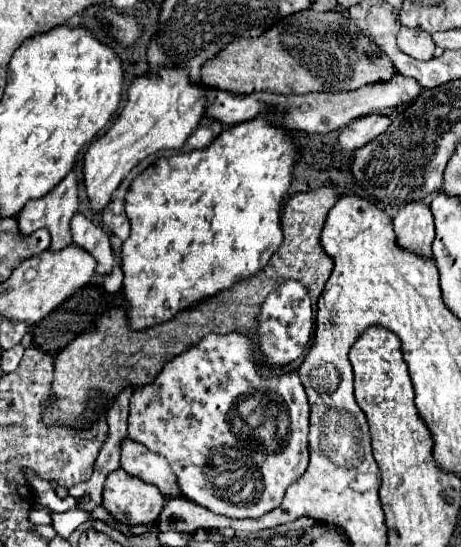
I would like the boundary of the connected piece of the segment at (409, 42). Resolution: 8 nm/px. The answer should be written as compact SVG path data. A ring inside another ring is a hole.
M401 27L397 33L397 45L403 53L415 57L415 59L431 59L435 51L435 43L427 31L419 31L413 27Z

